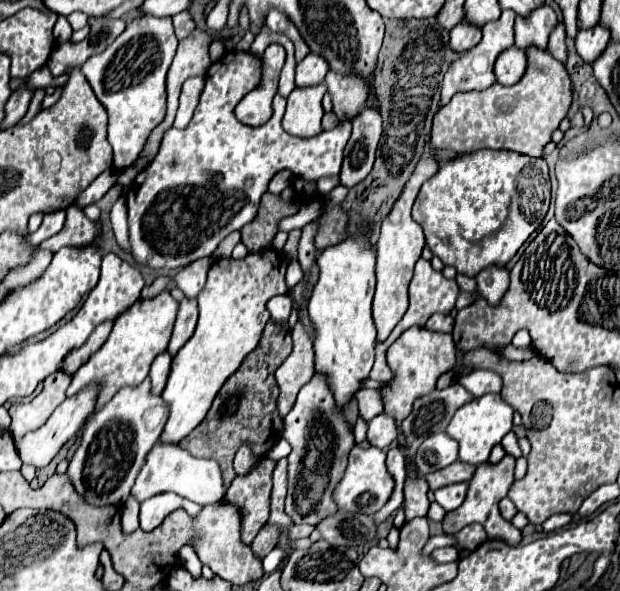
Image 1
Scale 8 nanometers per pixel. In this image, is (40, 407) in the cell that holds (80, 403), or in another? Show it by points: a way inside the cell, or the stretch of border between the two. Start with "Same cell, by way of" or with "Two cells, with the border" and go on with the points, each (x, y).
Two cells, with the border (16, 443), (21, 441), (25, 434), (34, 432), (37, 428), (43, 426), (49, 419), (49, 416), (53, 414), (55, 408), (66, 400), (66, 397)

